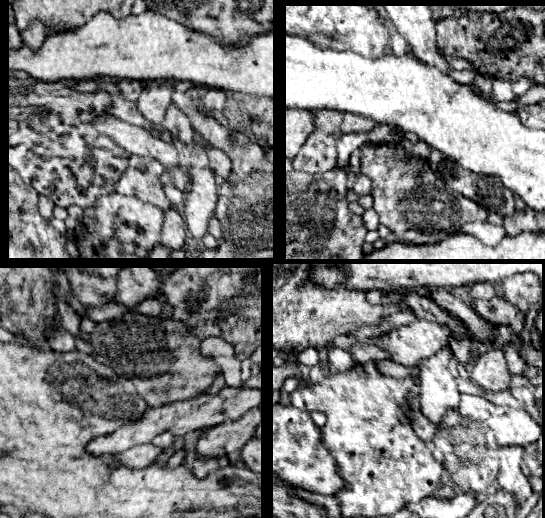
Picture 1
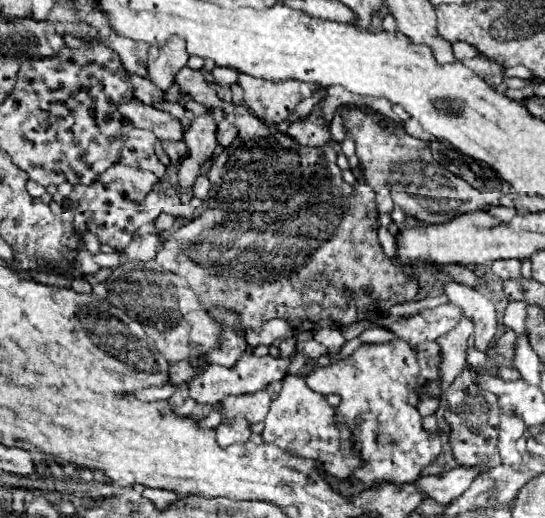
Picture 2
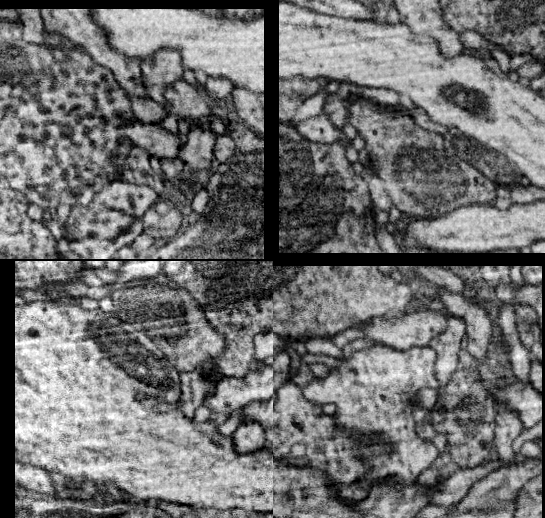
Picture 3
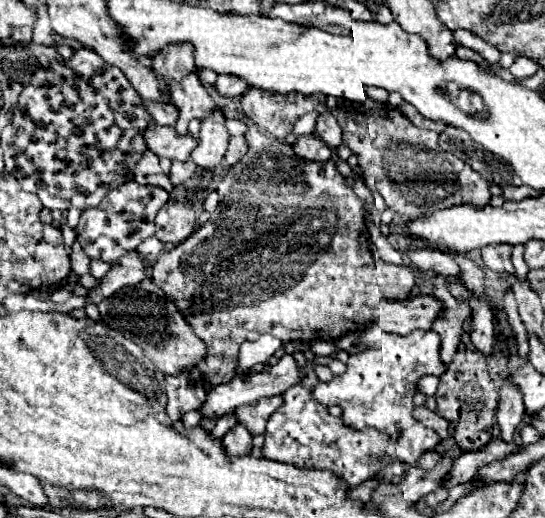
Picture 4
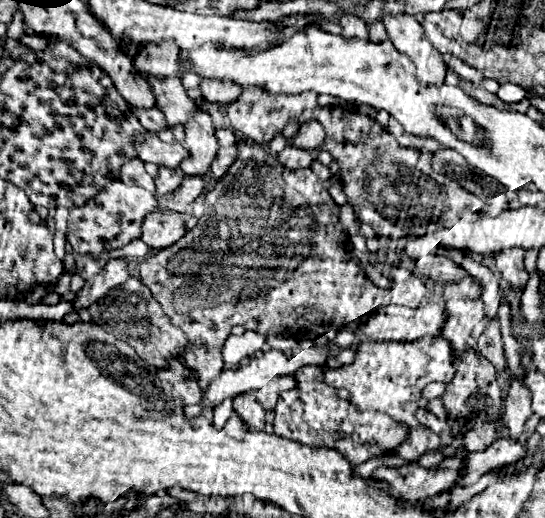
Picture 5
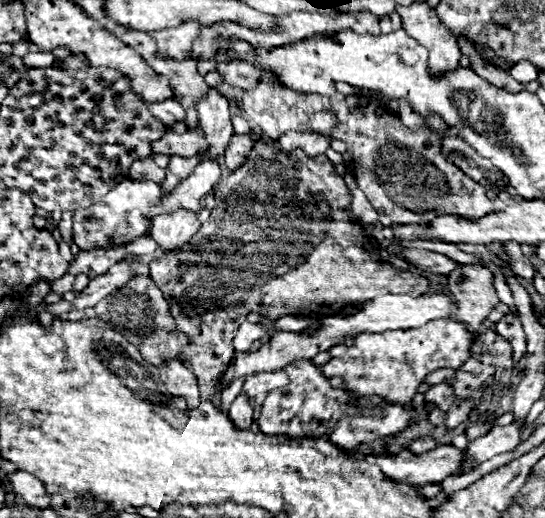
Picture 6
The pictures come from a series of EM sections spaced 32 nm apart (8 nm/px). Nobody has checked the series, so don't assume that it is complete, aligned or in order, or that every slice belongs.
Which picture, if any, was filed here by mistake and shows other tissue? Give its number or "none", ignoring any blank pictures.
none

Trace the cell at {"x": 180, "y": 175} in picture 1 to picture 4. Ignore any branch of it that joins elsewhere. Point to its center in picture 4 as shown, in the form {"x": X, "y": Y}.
{"x": 180, "y": 171}

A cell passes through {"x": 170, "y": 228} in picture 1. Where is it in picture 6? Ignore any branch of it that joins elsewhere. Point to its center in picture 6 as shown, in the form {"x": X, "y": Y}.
{"x": 172, "y": 231}

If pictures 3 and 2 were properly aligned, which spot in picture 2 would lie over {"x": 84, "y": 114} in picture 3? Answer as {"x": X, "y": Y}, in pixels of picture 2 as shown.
{"x": 89, "y": 95}

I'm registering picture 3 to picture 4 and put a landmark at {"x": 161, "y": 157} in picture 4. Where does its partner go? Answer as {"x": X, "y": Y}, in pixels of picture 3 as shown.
{"x": 151, "y": 156}

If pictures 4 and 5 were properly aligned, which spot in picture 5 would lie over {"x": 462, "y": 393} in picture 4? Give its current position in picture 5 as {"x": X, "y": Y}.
{"x": 469, "y": 399}

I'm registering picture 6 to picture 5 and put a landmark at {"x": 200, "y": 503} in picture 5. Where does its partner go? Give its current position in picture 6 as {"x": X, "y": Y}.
{"x": 178, "y": 508}

